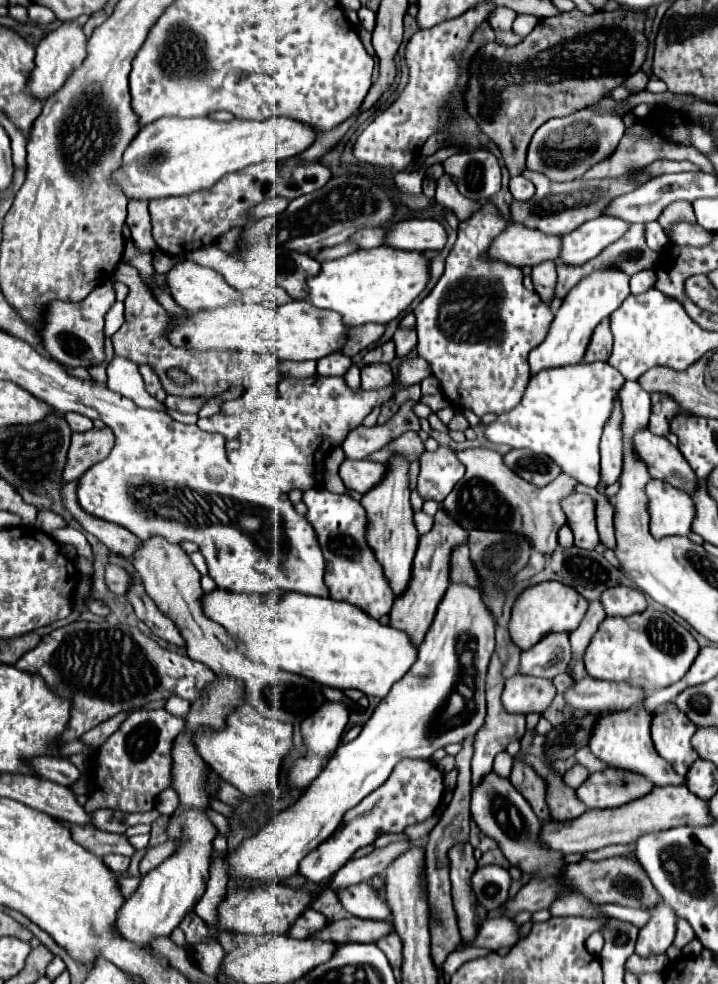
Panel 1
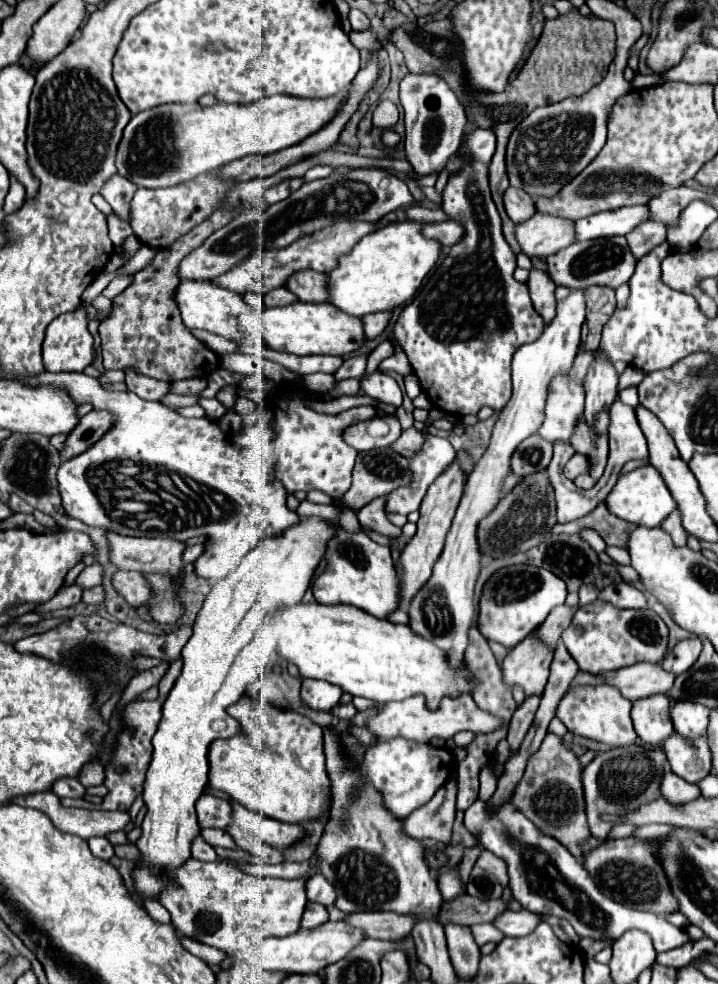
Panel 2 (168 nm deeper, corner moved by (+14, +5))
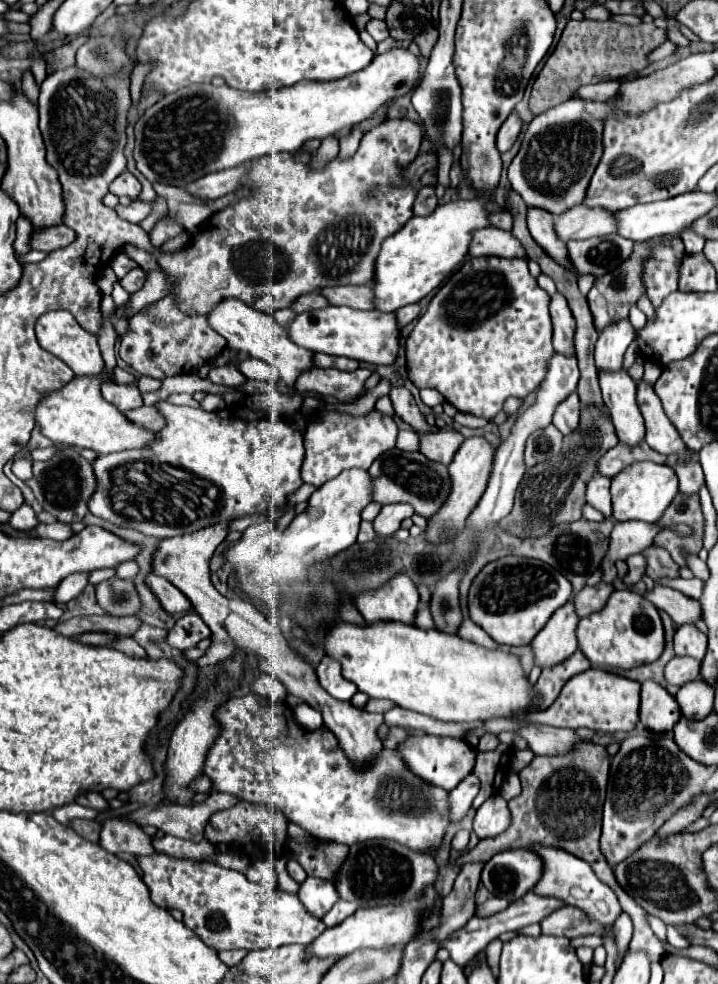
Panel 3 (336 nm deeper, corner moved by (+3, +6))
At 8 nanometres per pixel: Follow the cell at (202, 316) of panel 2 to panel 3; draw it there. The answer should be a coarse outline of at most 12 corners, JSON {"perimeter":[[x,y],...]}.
{"perimeter":[[219,301],[207,323],[229,349],[277,367],[287,385],[313,367],[273,315]]}

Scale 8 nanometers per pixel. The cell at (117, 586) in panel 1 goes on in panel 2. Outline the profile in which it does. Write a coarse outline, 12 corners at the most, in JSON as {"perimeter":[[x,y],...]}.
{"perimeter":[[118,570],[112,582],[134,608],[154,592],[142,574]]}

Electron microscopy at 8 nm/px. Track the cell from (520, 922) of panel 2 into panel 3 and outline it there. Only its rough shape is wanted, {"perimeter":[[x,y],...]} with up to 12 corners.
{"perimeter":[[575,907],[545,917],[543,935],[569,939],[601,933]]}

